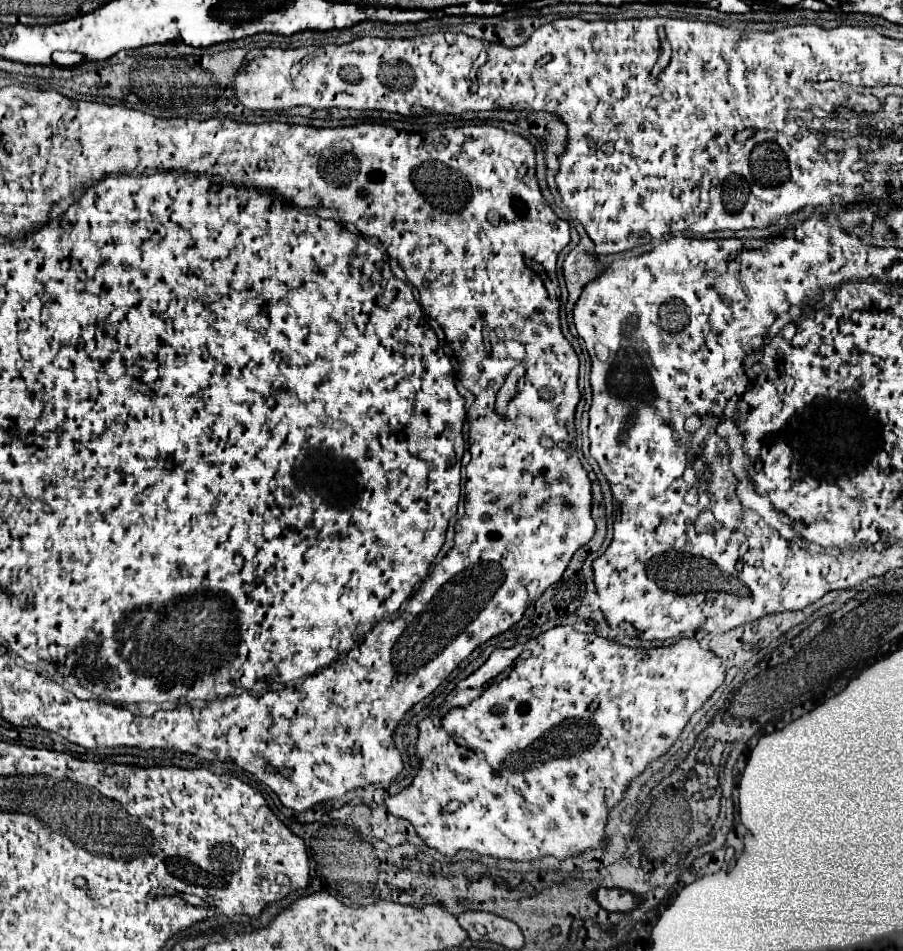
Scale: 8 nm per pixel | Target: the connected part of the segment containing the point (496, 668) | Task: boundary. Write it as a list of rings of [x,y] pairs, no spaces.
[[[553,627],[547,633],[529,639],[527,643],[515,645],[511,649],[495,649],[491,657],[457,689],[465,687],[485,687],[483,695],[466,706],[452,707],[441,721],[441,727],[435,727],[433,719],[423,719],[419,723],[419,741],[417,741],[417,755],[421,759],[421,771],[413,779],[409,787],[405,787],[399,795],[389,797],[387,809],[401,819],[413,823],[415,831],[423,837],[423,841],[441,851],[443,855],[455,855],[461,849],[477,851],[481,855],[493,855],[501,859],[513,861],[533,861],[541,859],[543,855],[553,855],[557,859],[565,859],[567,855],[577,855],[585,849],[603,849],[605,845],[605,823],[607,813],[613,805],[619,803],[625,787],[633,777],[637,777],[647,763],[663,755],[679,737],[681,729],[689,721],[689,717],[713,695],[713,691],[723,683],[725,671],[721,667],[721,659],[711,651],[699,647],[695,639],[681,639],[671,647],[655,647],[655,649],[639,649],[639,647],[625,647],[621,643],[579,633],[573,627]]]

